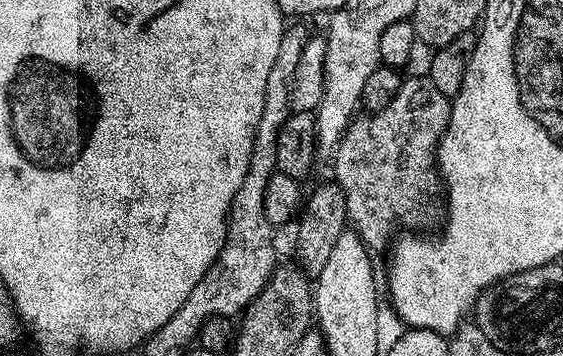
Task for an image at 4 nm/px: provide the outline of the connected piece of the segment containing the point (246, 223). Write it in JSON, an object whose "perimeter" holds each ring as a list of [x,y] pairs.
{"perimeter":[[[296,28],[293,32],[292,29],[285,31],[282,42],[278,46],[278,58],[274,58],[274,70],[270,70],[270,78],[266,82],[266,102],[262,106],[262,118],[258,122],[250,170],[246,170],[246,178],[242,178],[242,186],[238,186],[238,194],[234,194],[232,209],[228,212],[228,236],[224,240],[218,258],[210,266],[210,270],[206,270],[202,282],[198,282],[198,286],[194,286],[194,290],[190,290],[190,298],[186,298],[186,302],[179,310],[184,320],[193,320],[192,328],[203,325],[204,321],[211,316],[239,317],[244,309],[254,302],[256,295],[265,288],[268,279],[278,267],[276,240],[272,237],[274,227],[266,218],[264,199],[266,198],[267,183],[278,170],[276,166],[276,143],[278,142],[280,127],[287,122],[292,112],[292,75],[298,70],[298,62],[302,58],[305,43],[306,35],[304,36],[302,29]]]}

